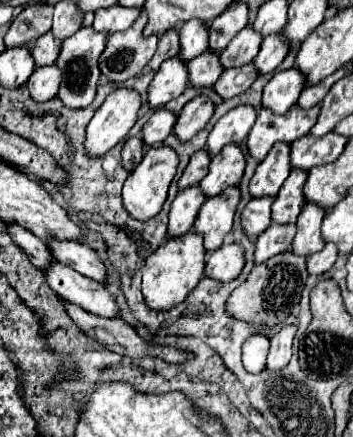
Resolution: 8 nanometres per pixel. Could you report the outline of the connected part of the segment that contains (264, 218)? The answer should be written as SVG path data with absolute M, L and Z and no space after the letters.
M252 198L242 212L242 228L250 240L256 240L270 224L270 206L274 198Z

